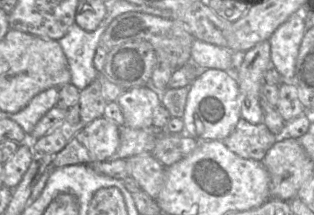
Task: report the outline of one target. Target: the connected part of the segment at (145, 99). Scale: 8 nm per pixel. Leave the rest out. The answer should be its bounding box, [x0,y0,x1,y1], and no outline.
[116,85,161,130]

